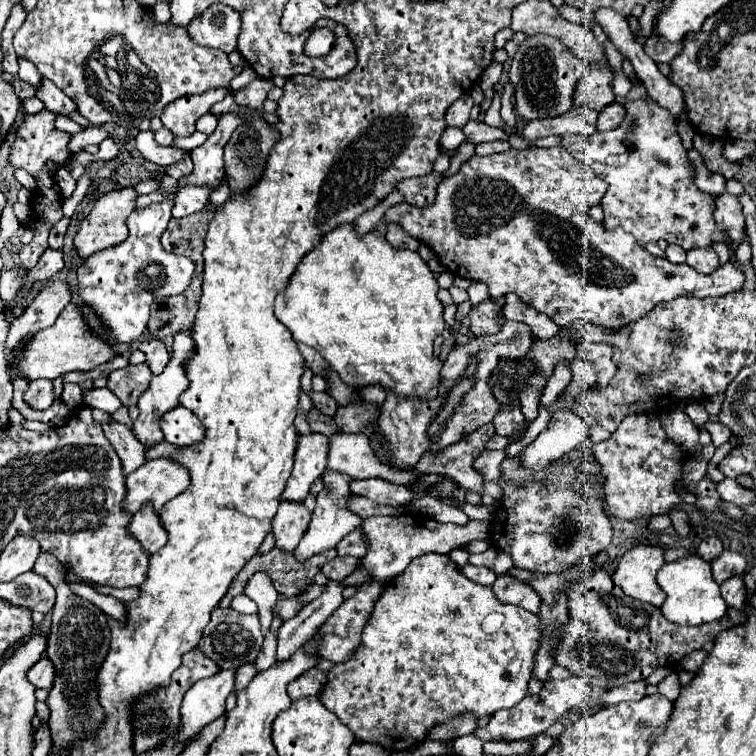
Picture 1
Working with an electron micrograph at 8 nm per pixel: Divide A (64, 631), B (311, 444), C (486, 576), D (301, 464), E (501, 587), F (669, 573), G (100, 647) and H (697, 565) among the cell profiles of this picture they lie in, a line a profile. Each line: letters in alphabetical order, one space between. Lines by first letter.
A G
B D
C
E
F H

